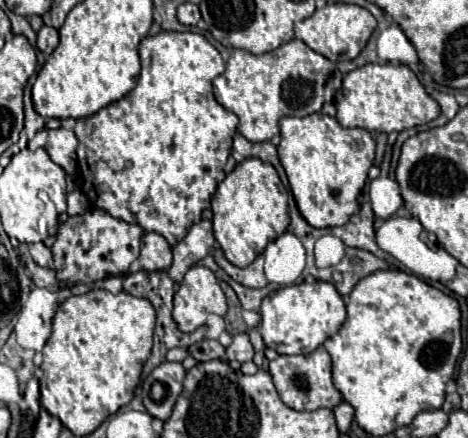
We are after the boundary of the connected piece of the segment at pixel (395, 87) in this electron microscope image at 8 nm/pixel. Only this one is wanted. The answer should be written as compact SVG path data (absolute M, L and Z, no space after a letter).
M368 63L350 71L342 81L342 89L334 97L334 105L336 119L342 127L362 127L370 133L400 133L430 123L440 115L440 105L424 91L412 69L390 63Z

